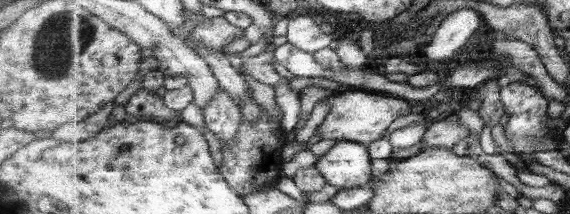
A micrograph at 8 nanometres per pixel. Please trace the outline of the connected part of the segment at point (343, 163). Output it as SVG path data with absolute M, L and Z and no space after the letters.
M341 141L319 157L315 167L336 189L366 187L373 177L368 145L359 142Z

